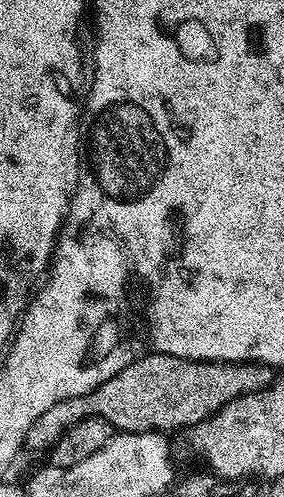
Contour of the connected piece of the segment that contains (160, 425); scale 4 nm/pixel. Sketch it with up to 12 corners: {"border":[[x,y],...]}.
{"border":[[144,354],[36,416],[25,449],[102,418],[128,434],[212,418],[242,394],[220,362]]}

